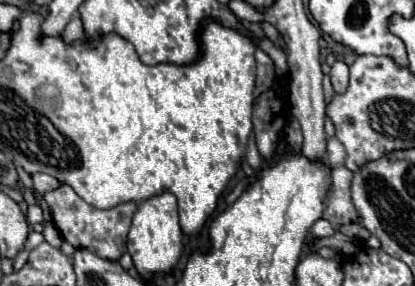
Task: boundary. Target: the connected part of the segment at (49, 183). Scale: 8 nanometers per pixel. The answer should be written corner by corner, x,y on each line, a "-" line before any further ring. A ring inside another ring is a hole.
35,173
31,175
31,179
33,179
33,187
39,193
47,193
49,189
55,189
59,185
59,181
55,181
51,175
45,175
45,173

